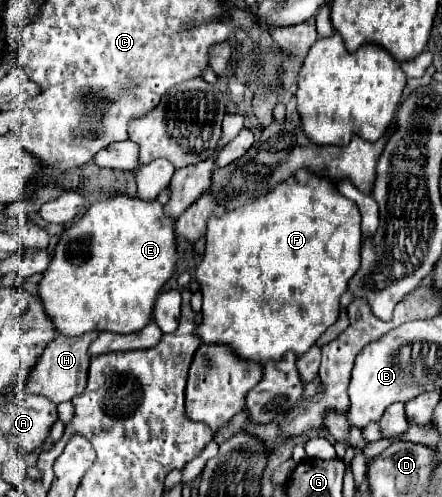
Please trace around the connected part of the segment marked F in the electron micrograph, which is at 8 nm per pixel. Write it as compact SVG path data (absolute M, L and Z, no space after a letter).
M300 169L296 171L290 179L282 181L276 185L270 193L258 197L256 201L242 205L230 213L224 213L222 217L210 217L206 225L206 249L204 257L196 269L196 281L200 283L200 291L204 295L204 307L202 307L202 323L196 327L196 335L202 339L202 343L214 343L214 345L226 345L234 351L236 357L244 361L254 361L254 363L266 363L266 361L280 361L280 357L286 351L294 351L296 357L304 355L316 339L338 319L338 303L340 295L346 291L350 277L356 273L360 267L360 245L362 245L362 235L360 235L360 213L356 205L342 197L334 183L326 177L316 177L314 173Z

